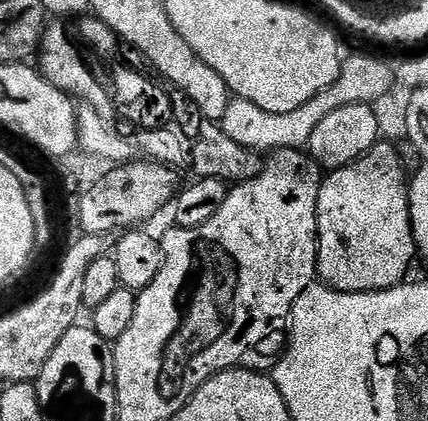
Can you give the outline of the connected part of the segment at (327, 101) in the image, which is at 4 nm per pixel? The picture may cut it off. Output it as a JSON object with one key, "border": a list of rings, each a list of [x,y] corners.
{"border":[[[347,54],[342,61],[340,78],[328,89],[316,93],[312,101],[300,105],[300,109],[292,109],[292,113],[268,113],[260,109],[247,99],[231,98],[228,109],[220,121],[220,129],[224,134],[236,141],[236,145],[242,145],[249,151],[259,153],[273,153],[276,151],[301,151],[309,148],[310,138],[316,130],[316,125],[333,113],[336,109],[344,109],[344,105],[360,105],[369,103],[378,105],[378,102],[396,87],[396,71],[389,67],[382,59],[374,55],[350,55]]]}

